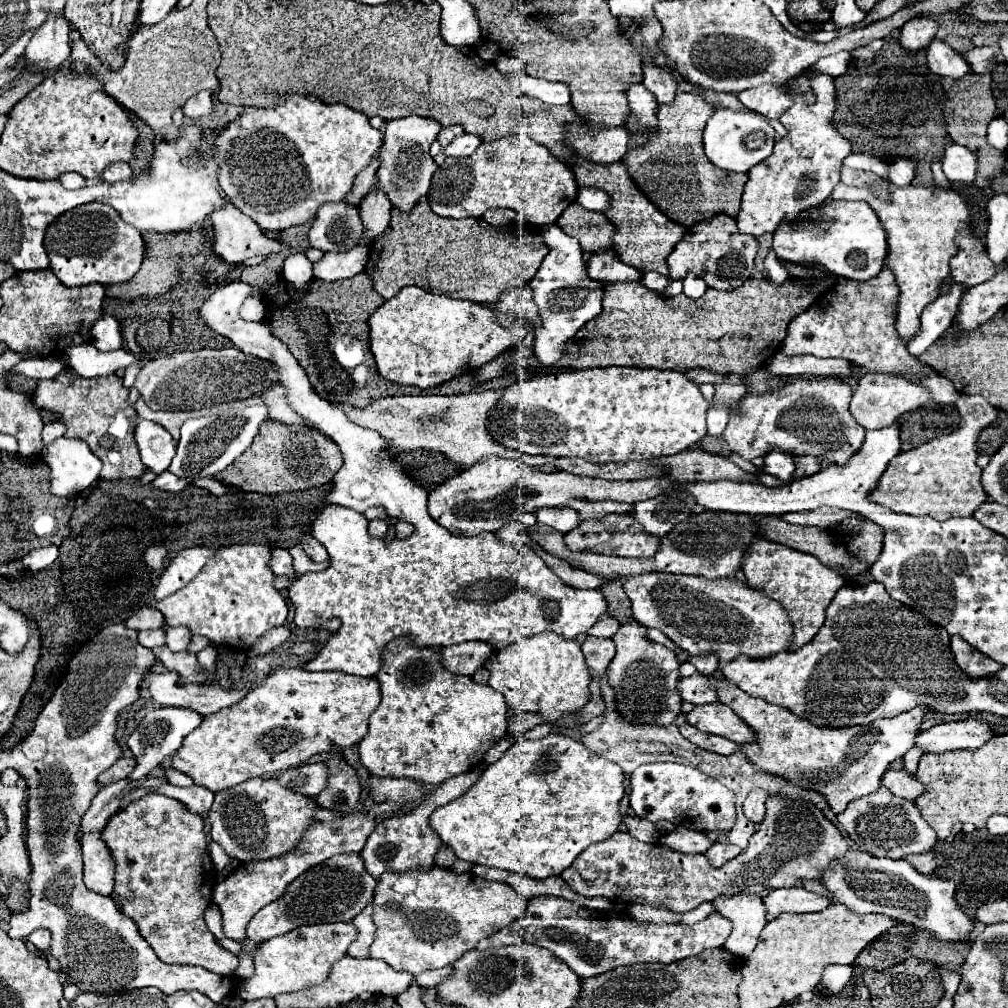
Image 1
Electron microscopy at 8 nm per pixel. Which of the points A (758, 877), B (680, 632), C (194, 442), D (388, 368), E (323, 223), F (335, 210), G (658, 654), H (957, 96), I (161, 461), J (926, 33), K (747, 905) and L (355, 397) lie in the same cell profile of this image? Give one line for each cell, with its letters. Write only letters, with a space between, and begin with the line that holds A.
A
B
C
D
E F
G
H
I
J
K
L

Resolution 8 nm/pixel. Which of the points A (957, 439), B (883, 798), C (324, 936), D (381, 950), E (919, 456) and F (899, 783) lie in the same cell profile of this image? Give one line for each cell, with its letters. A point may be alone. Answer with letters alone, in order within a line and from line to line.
A E
B
C
D
F

